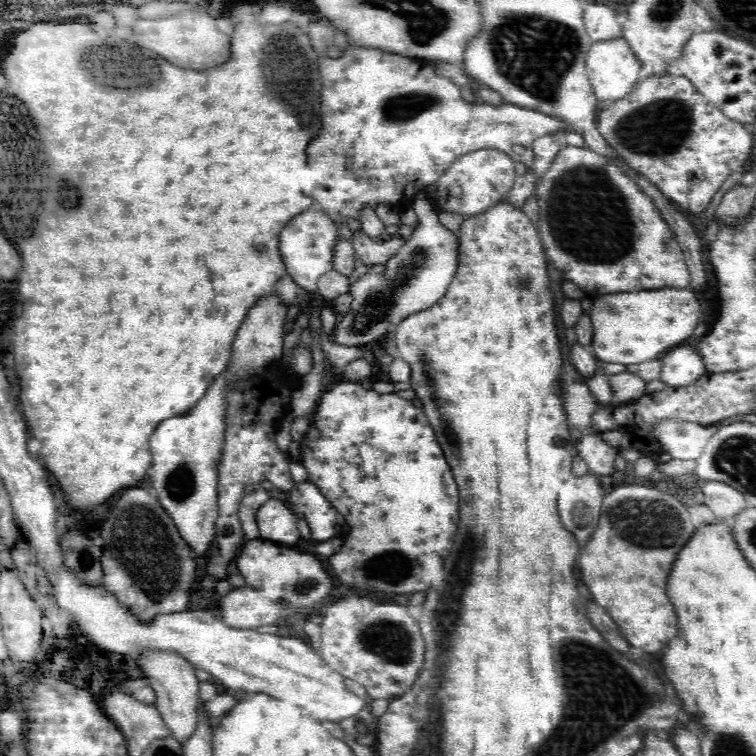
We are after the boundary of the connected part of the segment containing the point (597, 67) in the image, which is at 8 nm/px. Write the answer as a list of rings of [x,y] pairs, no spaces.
[[[622,37],[594,41],[587,52],[585,63],[592,90],[602,105],[626,96],[640,79],[641,61]]]

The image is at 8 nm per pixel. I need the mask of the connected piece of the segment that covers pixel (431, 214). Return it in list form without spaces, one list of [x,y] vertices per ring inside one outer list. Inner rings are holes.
[[[421,187],[410,206],[417,214],[418,226],[399,252],[386,262],[384,274],[369,271],[350,285],[350,311],[338,317],[330,338],[337,345],[365,346],[368,342],[388,337],[404,318],[432,308],[454,279],[460,247],[457,232],[440,223],[438,209],[425,187]]]

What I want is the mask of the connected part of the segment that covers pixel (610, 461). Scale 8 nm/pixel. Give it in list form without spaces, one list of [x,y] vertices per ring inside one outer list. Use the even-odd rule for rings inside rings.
[[[585,435],[584,438],[577,443],[577,449],[582,459],[588,463],[589,469],[596,474],[602,476],[621,477],[626,473],[626,469],[622,474],[616,473],[615,460],[619,450],[608,445],[604,439],[594,435]]]

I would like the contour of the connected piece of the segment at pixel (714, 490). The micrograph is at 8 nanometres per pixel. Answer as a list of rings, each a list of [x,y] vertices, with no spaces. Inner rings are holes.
[[[705,481],[700,490],[703,502],[718,518],[731,521],[747,507],[744,495],[726,483]]]

